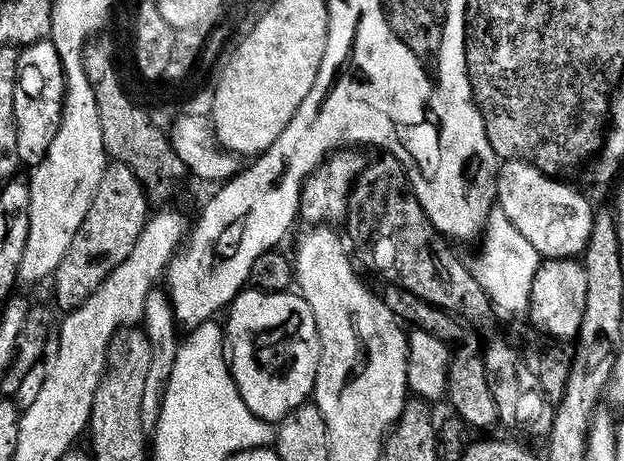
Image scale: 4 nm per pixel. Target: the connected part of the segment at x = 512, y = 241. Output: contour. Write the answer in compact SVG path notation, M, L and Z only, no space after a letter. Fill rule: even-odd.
M494 211L489 218L489 227L483 233L485 245L481 248L481 257L477 265L472 265L473 277L483 286L488 294L489 301L493 303L494 309L505 312L528 313L529 299L531 298L531 286L535 286L535 274L541 269L543 257L515 230L515 226L507 218L503 211Z

